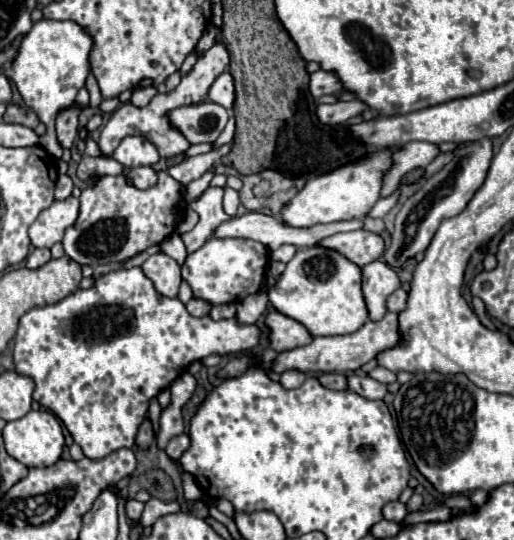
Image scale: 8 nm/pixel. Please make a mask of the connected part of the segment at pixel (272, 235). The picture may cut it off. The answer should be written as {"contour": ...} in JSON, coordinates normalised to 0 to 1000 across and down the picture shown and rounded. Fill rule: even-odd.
{"contour":[[[481,393],[469,404],[449,404],[446,411],[434,411],[422,426],[418,426],[418,441],[453,441],[453,437],[469,437],[469,441],[488,441],[508,448],[512,456],[519,456],[519,463],[539,463],[551,452],[570,452],[578,459],[593,459],[593,456],[613,456],[621,452],[628,441],[640,441],[656,430],[679,430],[679,426],[698,426],[706,422],[706,407],[675,407],[675,411],[644,411],[644,415],[617,415],[605,422],[566,422],[554,419],[547,407],[508,396],[508,393]]]}

